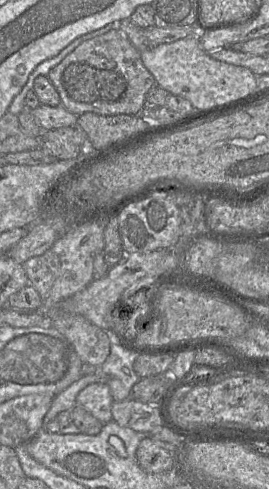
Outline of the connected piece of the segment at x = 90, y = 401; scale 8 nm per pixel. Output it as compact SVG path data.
M91 383L83 388L76 397L76 405L83 407L102 424L113 420L113 398L107 383Z

